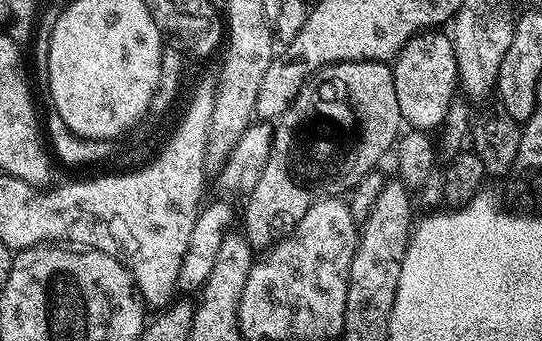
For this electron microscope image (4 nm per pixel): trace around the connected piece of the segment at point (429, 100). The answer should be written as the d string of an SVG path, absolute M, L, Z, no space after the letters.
M442 29L419 31L402 46L392 63L396 101L400 101L403 120L411 128L427 133L441 127L445 114L456 99L454 90L457 92L460 87L454 41L444 32Z

